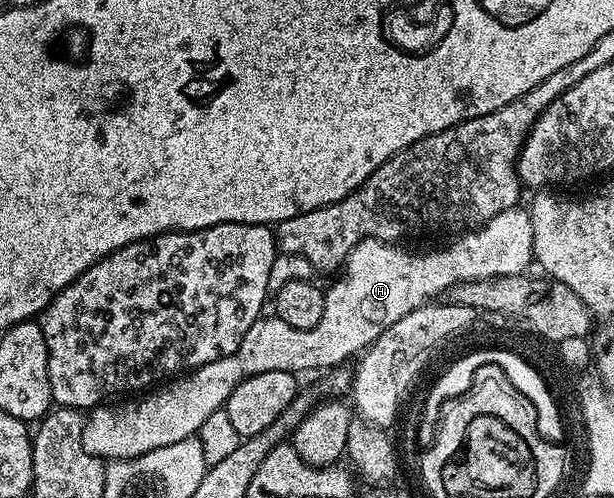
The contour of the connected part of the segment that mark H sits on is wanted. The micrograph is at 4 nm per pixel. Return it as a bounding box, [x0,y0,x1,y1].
[82,206,534,462]

